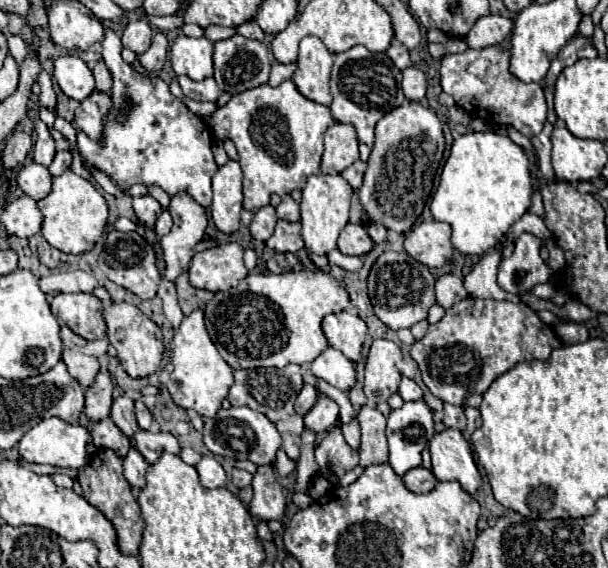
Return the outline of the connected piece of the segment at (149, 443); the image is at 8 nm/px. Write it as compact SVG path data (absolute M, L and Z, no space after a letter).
M139 430L139 434L135 434L135 448L141 452L141 456L147 460L147 464L155 464L163 452L171 452L171 454L179 454L179 442L173 434L161 432L161 434L153 434L153 432L145 432Z

